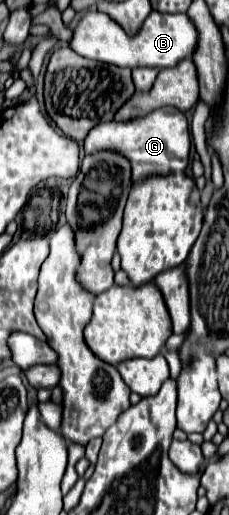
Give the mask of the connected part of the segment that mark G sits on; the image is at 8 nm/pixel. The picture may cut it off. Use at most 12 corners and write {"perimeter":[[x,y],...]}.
{"perimeter":[[182,111],[96,125],[84,151],[120,151],[132,181],[188,167]]}

